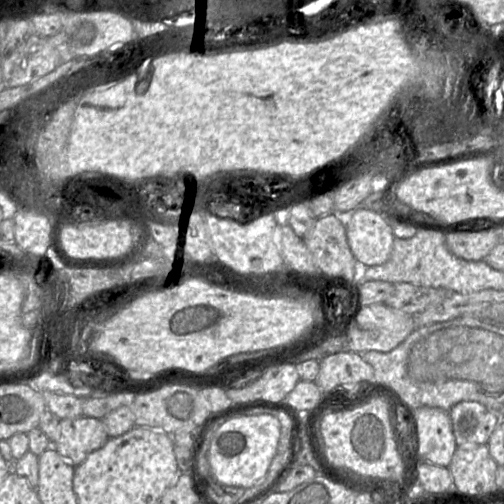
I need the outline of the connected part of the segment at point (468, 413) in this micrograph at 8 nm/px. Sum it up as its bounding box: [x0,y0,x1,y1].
[449,401,500,446]

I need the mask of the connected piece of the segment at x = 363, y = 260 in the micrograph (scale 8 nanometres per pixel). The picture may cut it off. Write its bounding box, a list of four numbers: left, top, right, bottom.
[339,207,393,265]

